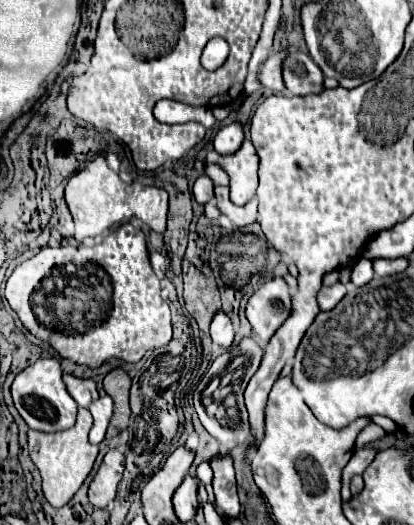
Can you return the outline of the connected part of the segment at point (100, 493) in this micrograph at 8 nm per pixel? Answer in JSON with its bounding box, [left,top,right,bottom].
[89,450,125,508]

